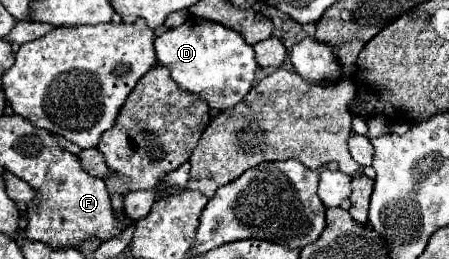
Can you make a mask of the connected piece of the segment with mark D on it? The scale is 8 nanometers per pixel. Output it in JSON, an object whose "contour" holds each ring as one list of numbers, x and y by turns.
{"contour":[[189,16,187,24,169,28,157,36,155,50,159,64,169,68,173,80,181,88,197,94,213,110,235,108,253,86,257,70,253,48,245,44,241,34,211,20]]}

